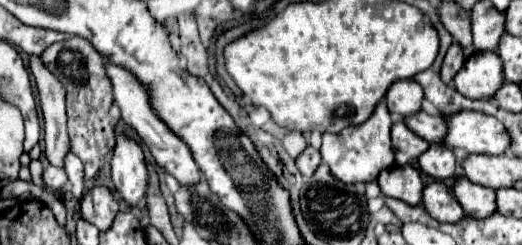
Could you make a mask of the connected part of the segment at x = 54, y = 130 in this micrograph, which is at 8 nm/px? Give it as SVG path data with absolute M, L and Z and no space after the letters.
M31 56L29 58L29 70L35 76L37 82L37 90L39 90L39 102L41 102L41 110L43 110L43 130L45 130L45 154L47 160L53 166L63 166L63 158L69 152L69 136L67 136L67 118L65 118L65 88L63 84L57 80L55 74L51 74L43 62L41 56Z

